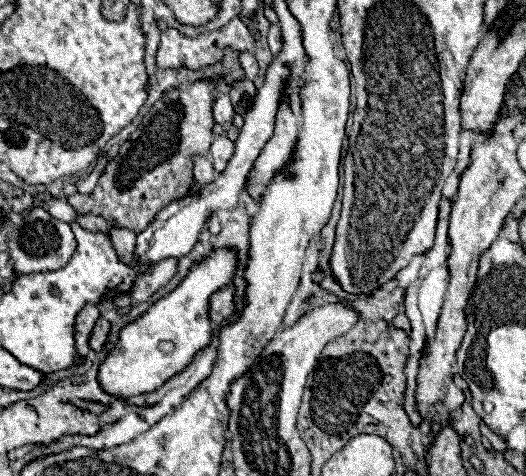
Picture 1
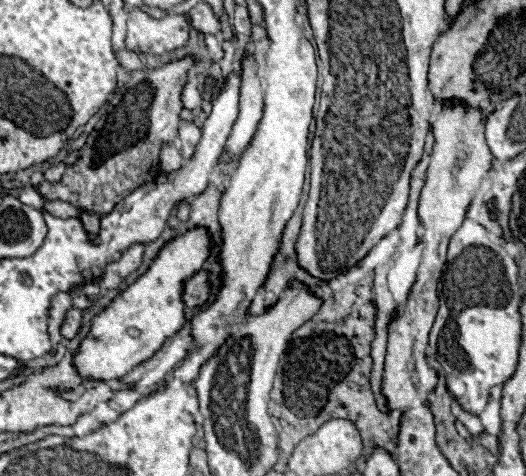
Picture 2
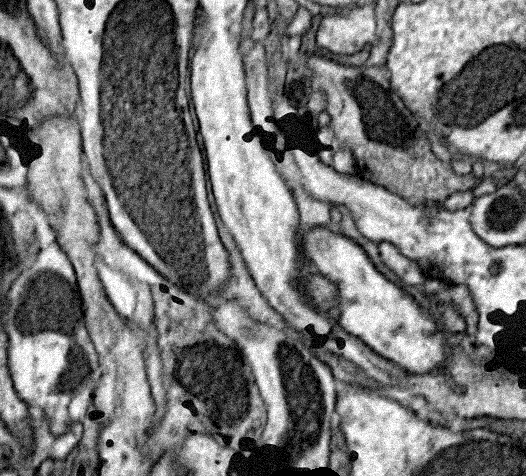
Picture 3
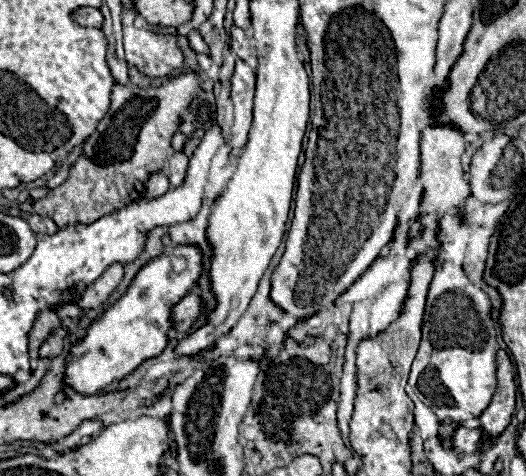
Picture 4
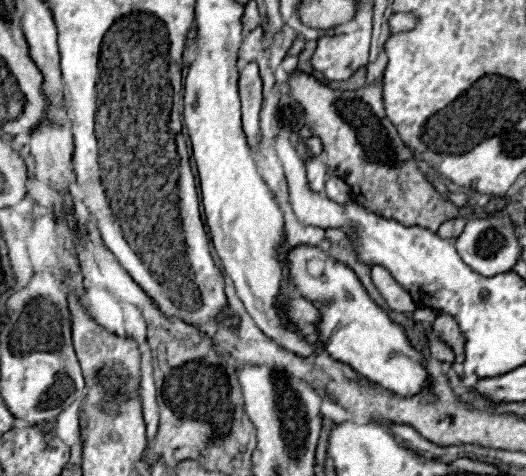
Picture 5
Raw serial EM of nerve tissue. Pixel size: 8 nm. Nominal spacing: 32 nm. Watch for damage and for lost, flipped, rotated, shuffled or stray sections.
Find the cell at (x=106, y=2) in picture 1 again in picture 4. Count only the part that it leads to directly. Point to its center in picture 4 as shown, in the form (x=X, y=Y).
(x=93, y=18)

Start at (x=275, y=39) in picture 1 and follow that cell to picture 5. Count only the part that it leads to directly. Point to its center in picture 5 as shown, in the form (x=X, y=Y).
(x=249, y=47)

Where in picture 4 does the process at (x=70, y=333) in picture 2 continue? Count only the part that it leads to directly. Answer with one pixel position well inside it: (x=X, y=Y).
(x=53, y=347)

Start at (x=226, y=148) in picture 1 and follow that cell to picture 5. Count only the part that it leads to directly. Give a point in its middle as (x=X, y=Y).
(x=315, y=172)

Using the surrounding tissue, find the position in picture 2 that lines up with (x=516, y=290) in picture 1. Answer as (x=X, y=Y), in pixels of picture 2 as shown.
(x=485, y=270)

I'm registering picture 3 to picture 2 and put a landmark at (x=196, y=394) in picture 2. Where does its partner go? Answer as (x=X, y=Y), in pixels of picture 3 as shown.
(x=336, y=396)

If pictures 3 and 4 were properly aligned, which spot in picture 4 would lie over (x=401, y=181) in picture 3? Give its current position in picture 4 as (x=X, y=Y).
(x=100, y=204)

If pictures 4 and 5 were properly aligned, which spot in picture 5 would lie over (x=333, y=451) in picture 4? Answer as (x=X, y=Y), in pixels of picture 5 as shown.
(x=160, y=454)

